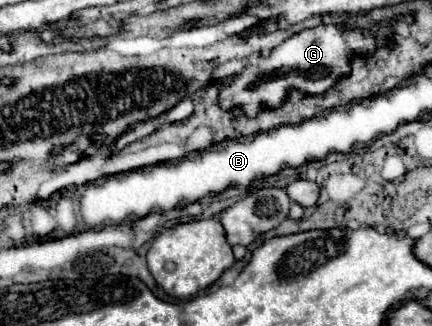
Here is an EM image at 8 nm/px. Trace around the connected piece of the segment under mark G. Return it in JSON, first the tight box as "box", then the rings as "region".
{"box":[219,24,375,116],"region":[[[319,24],[317,28],[303,30],[287,38],[269,56],[259,60],[259,66],[245,66],[243,72],[231,84],[219,84],[221,108],[241,106],[247,116],[255,116],[265,102],[269,108],[277,108],[287,98],[287,88],[297,88],[307,94],[323,94],[341,76],[349,72],[349,56],[367,54],[375,50],[375,38],[359,30],[341,30],[341,26]]]}

